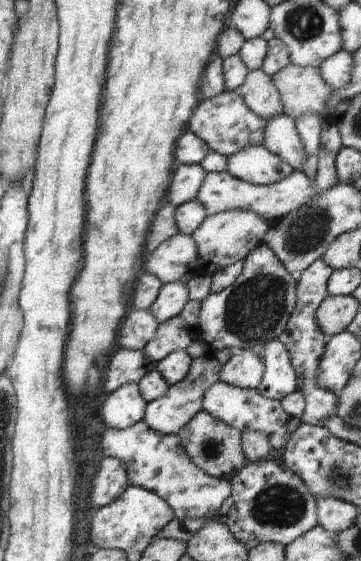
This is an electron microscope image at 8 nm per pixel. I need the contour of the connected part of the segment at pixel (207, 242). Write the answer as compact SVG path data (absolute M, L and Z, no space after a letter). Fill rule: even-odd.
M238 209L208 215L191 237L196 243L205 273L213 274L233 263L242 262L250 251L264 243L265 233L269 228L269 223L263 217L255 215L253 211Z

